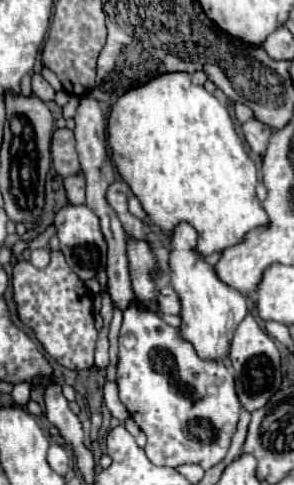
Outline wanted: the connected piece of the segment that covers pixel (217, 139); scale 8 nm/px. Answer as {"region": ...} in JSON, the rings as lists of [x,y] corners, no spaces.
{"region":[[[189,73],[159,75],[119,97],[111,107],[107,133],[111,159],[119,175],[141,201],[151,223],[159,225],[163,233],[171,233],[177,223],[187,221],[201,235],[197,251],[211,255],[213,251],[223,251],[239,243],[249,229],[267,223],[267,215],[256,195],[258,178],[255,162],[245,153],[243,141],[235,131],[235,123],[227,107],[205,87],[193,85]]]}

